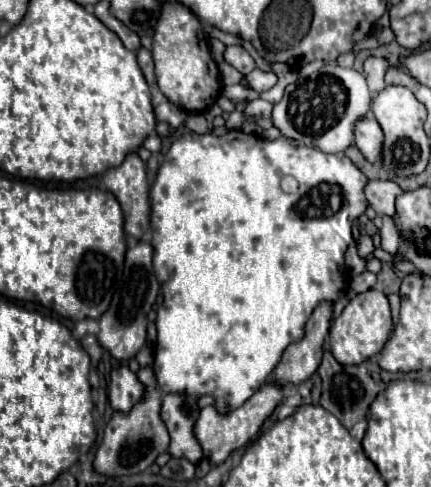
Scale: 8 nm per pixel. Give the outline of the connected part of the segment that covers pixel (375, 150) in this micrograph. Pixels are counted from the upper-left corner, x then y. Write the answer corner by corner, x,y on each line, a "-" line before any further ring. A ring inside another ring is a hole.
367,116
355,124
355,144
371,164
381,162
383,130
379,128
379,124
373,116

